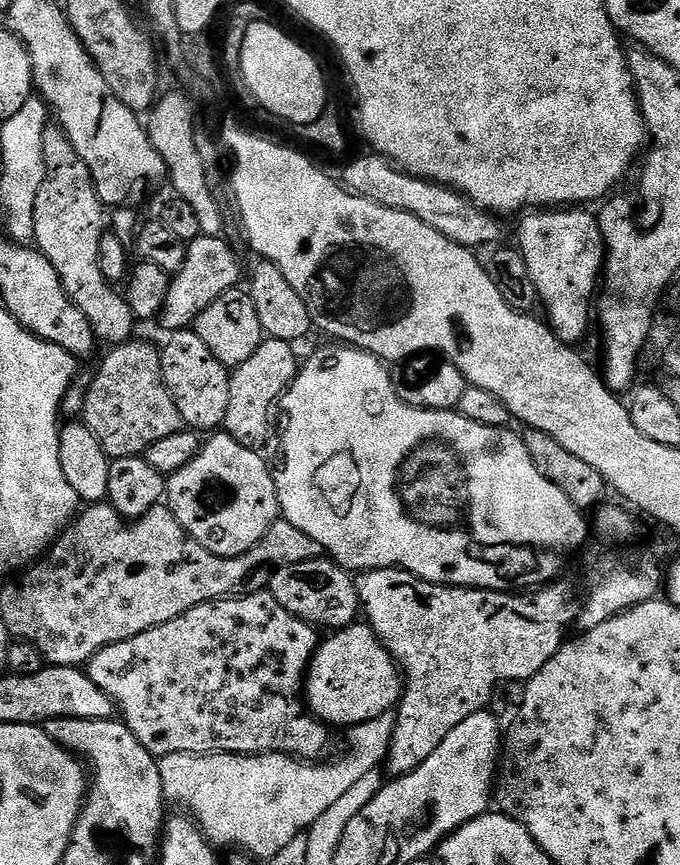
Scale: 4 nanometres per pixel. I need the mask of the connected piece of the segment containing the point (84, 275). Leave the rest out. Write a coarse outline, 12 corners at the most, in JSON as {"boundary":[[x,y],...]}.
{"boundary":[[60,127],[45,130],[35,247],[101,345],[138,327],[102,278],[106,205]]}

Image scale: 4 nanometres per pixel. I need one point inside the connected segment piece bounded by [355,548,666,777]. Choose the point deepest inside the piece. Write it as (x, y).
(454, 646)

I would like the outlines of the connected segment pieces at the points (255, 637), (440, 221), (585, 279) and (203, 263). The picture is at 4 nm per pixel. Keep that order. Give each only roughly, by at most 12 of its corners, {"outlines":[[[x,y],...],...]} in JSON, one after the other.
{"outlines":[[[271,591],[88,659],[157,758],[316,762],[321,633]],[[379,154],[344,168],[356,196],[426,222],[464,248],[495,245],[501,221]],[[584,206],[528,210],[515,243],[563,344],[588,332],[606,255]],[[220,236],[188,244],[160,308],[169,333],[191,329],[237,287],[240,260]]]}

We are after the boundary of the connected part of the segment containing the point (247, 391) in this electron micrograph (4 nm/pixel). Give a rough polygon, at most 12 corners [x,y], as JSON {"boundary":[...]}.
{"boundary":[[265,338],[231,369],[222,428],[267,446],[272,411],[302,367],[296,350]]}

